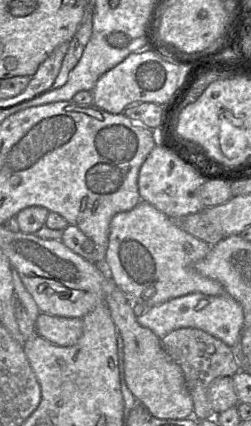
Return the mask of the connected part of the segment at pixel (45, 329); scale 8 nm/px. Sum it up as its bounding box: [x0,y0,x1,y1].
[36,312,84,346]

